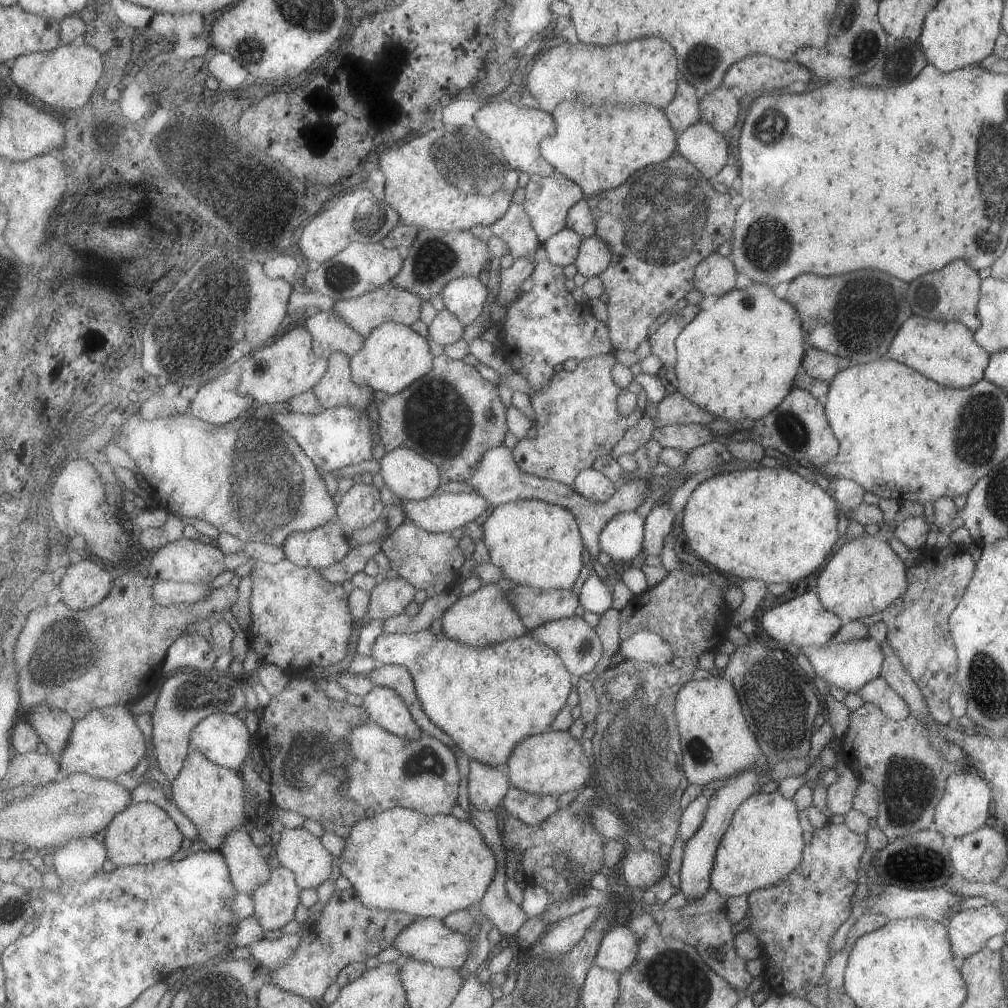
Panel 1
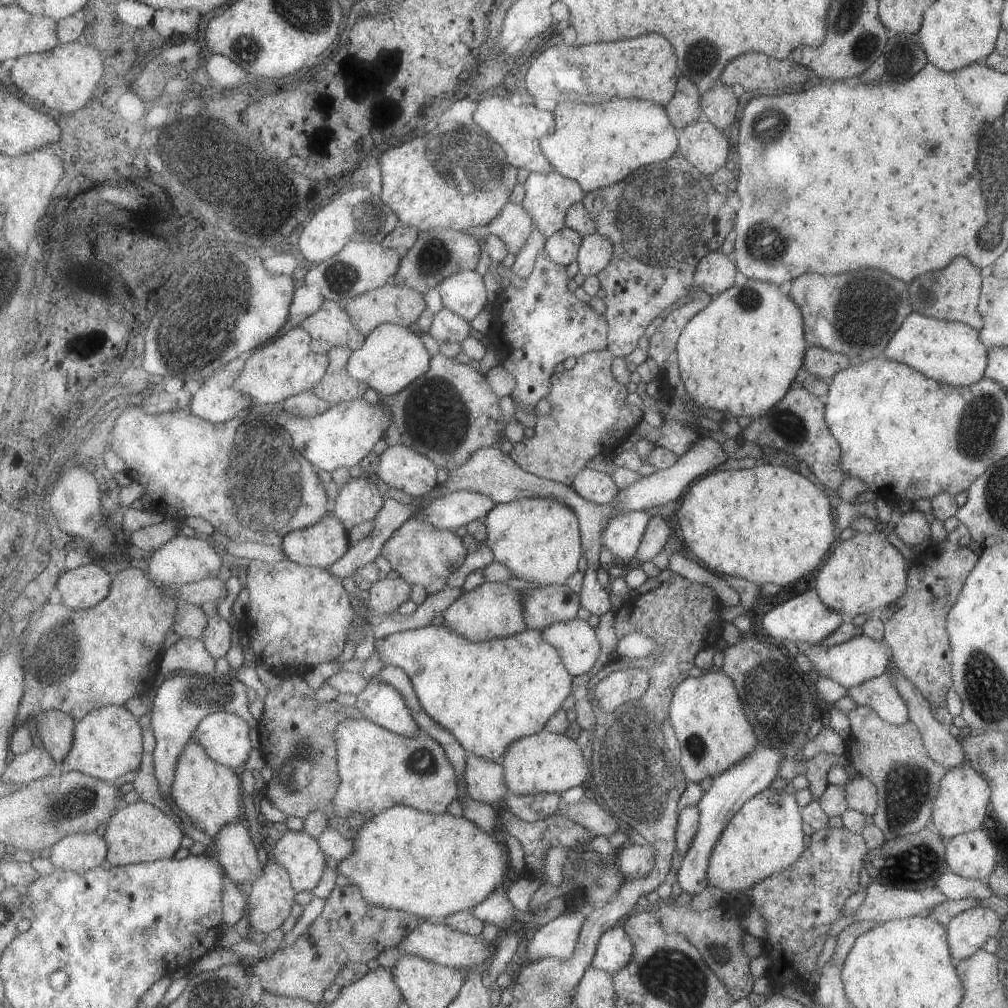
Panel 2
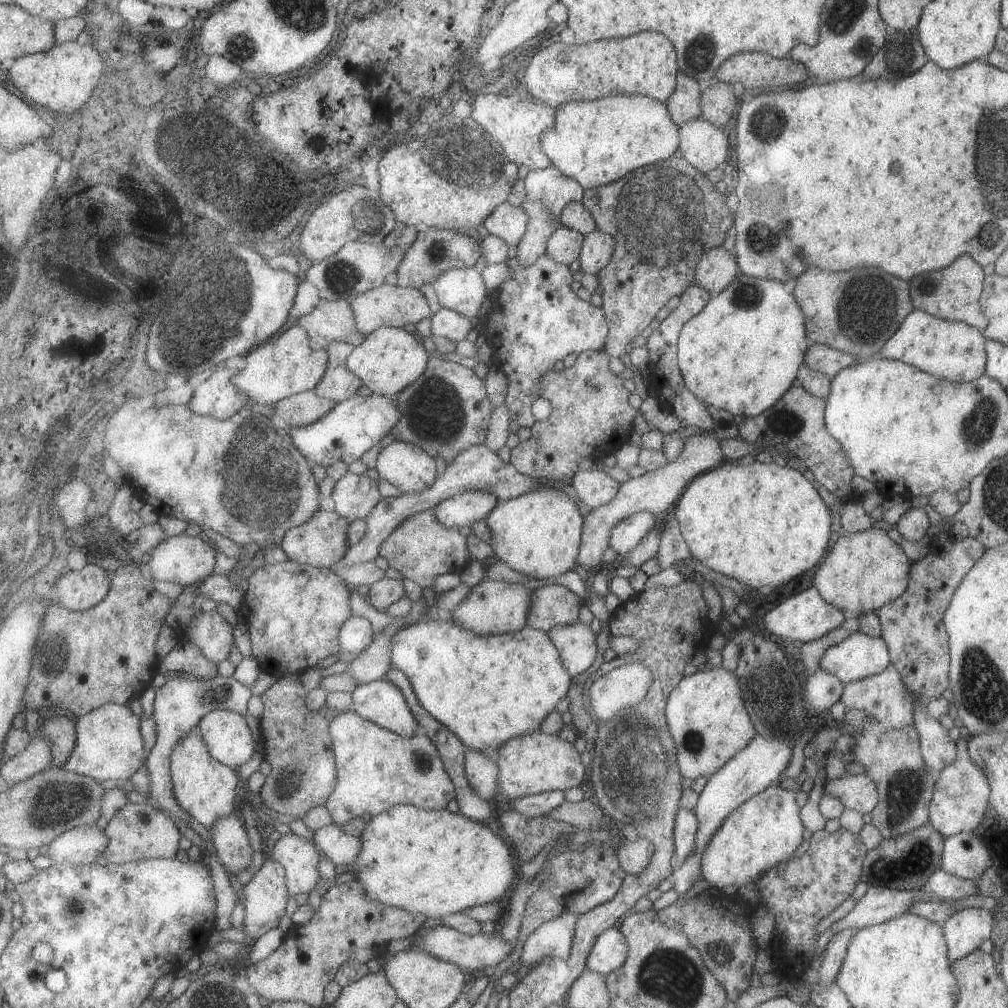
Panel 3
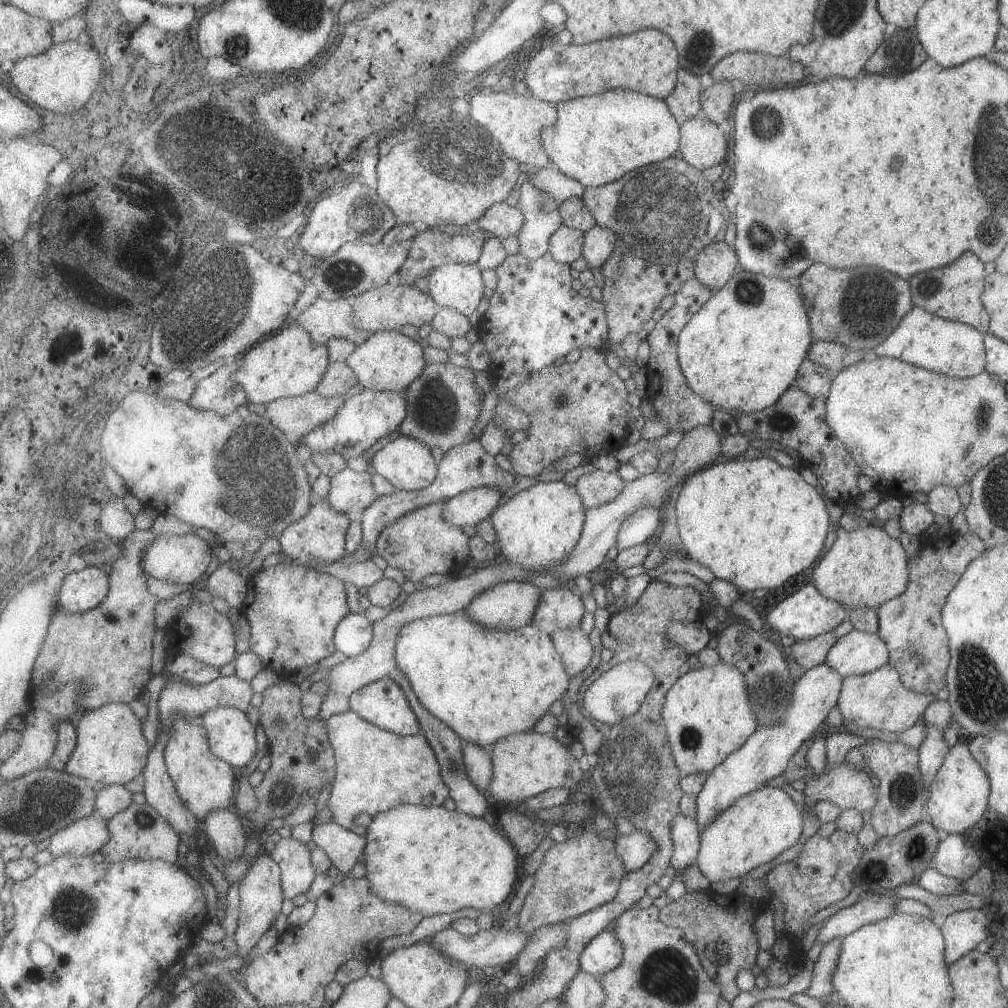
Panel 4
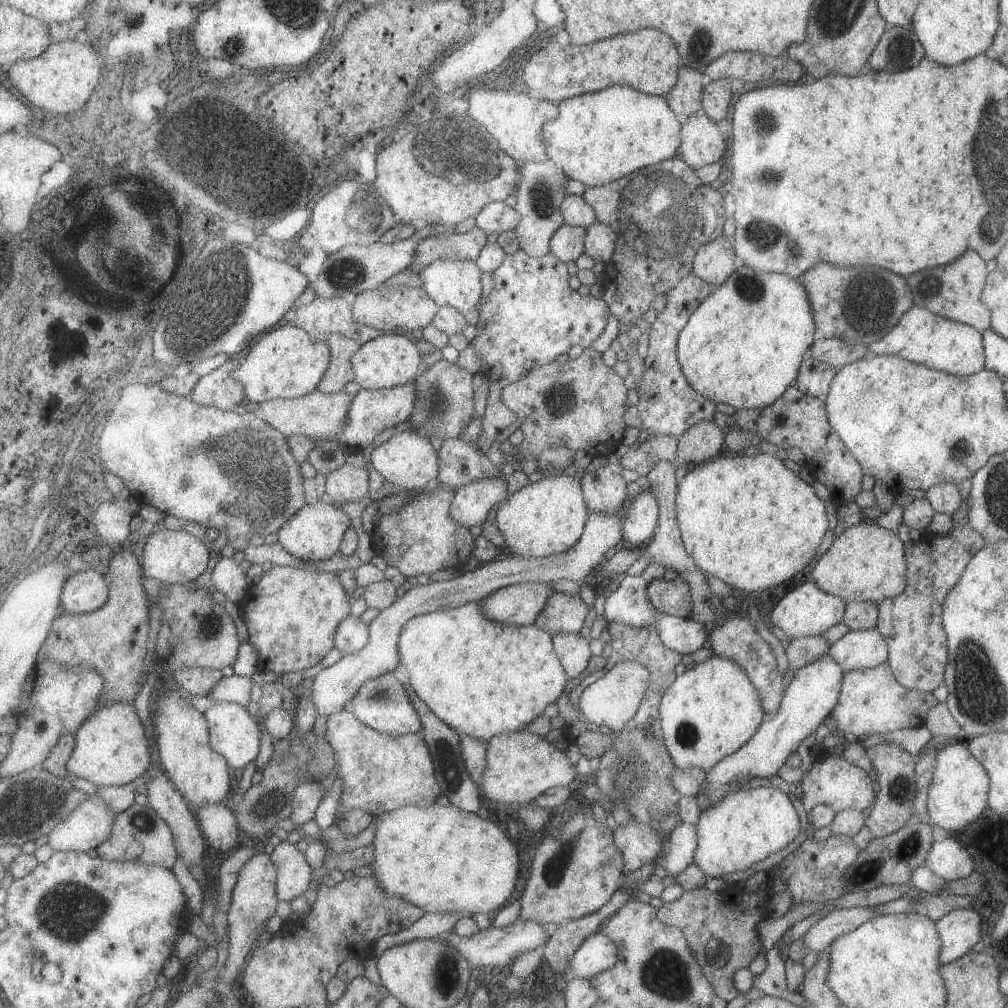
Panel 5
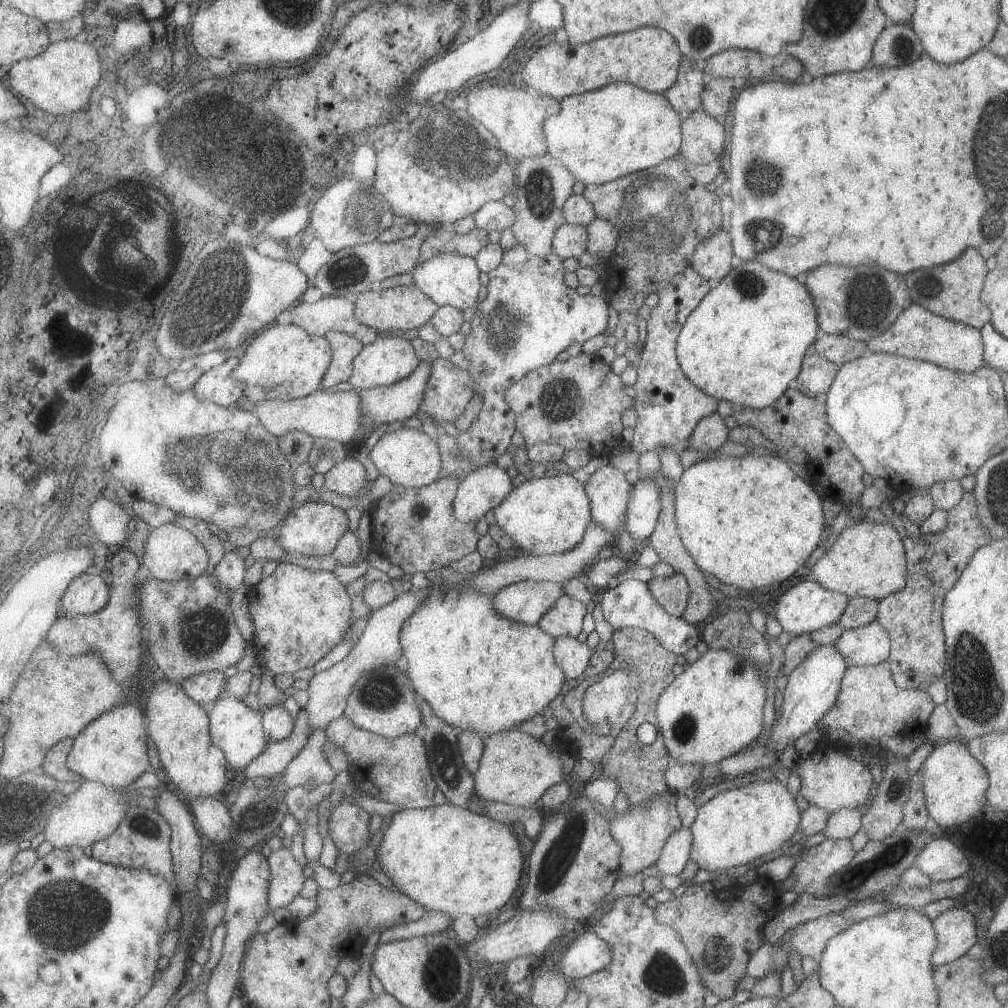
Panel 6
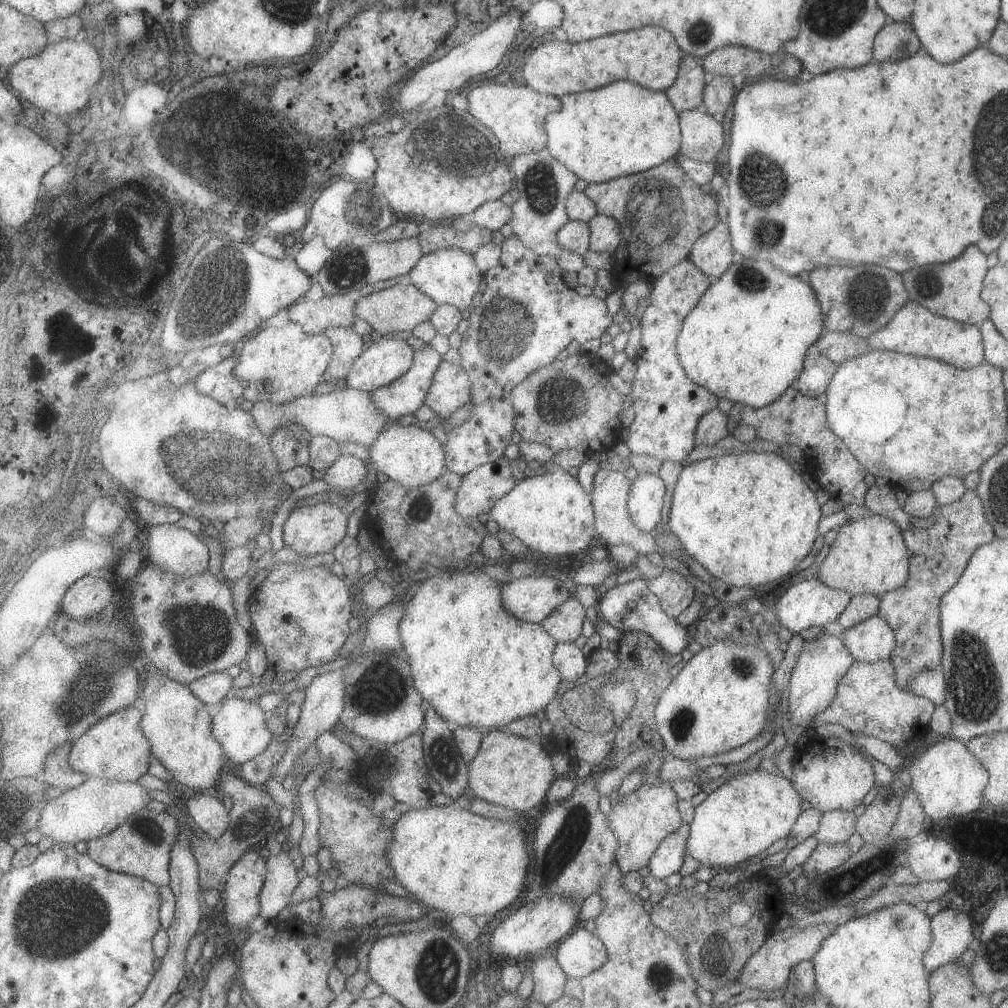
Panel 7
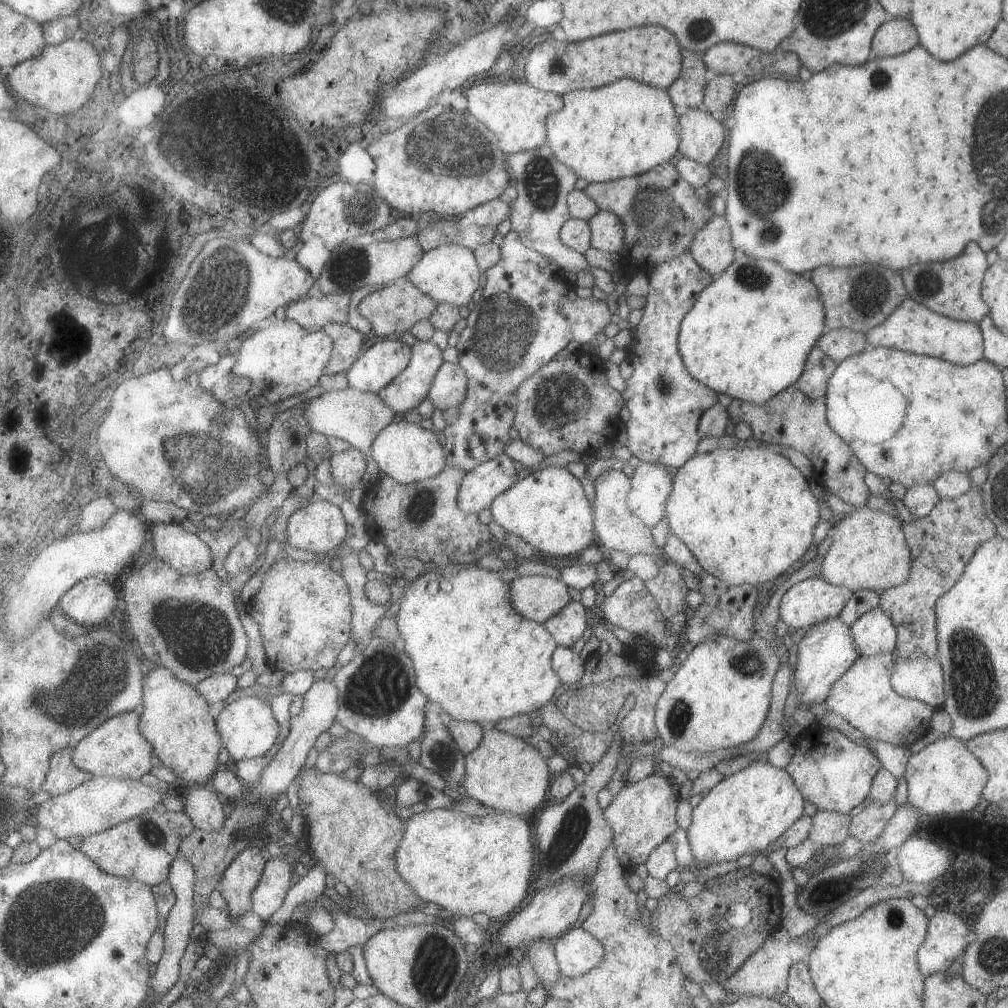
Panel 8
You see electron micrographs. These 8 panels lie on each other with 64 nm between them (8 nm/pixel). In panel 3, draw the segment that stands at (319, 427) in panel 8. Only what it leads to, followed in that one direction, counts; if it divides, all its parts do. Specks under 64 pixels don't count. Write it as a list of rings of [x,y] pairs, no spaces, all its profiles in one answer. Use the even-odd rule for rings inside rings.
[[[311,389],[276,402],[273,418],[291,428],[302,427],[323,418],[336,404],[334,400],[323,398],[315,389]]]

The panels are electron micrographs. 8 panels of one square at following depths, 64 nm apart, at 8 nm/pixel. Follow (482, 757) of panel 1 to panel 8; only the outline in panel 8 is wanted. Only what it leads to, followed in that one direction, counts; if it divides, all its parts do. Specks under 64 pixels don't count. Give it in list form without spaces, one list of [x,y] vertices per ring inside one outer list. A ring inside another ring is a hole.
[[[437,561],[433,562],[427,573],[415,580],[407,590],[404,590],[403,597],[400,600],[400,609],[397,613],[398,628],[402,636],[401,646],[414,660],[420,689],[428,696],[431,703],[440,704],[444,711],[449,713],[455,720],[479,723],[485,731],[495,729],[498,723],[504,719],[510,719],[517,715],[534,715],[543,709],[545,705],[548,705],[563,686],[560,674],[557,674],[554,667],[554,652],[559,645],[557,639],[544,624],[529,620],[515,610],[510,599],[511,585],[511,580],[507,580],[505,576],[501,578],[497,571],[489,571],[485,568],[477,568],[473,564],[463,563],[451,563],[446,566]]]

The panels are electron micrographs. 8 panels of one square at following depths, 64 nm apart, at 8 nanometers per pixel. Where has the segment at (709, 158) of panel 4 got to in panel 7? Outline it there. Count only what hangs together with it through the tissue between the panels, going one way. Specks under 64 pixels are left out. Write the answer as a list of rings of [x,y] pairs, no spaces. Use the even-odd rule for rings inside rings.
[[[691,109],[679,113],[679,156],[700,163],[714,161],[715,154],[723,148],[723,128],[720,119],[707,114],[704,109]]]

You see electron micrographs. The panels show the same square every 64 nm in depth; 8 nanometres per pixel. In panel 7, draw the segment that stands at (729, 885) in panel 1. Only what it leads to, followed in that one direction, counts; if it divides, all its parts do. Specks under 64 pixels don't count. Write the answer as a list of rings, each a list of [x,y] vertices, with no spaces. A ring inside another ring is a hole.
[[[757,768],[752,774],[744,772],[733,776],[694,807],[692,821],[688,824],[686,854],[704,867],[721,871],[745,864],[776,840],[787,838],[802,813],[799,804],[801,798],[782,774]]]

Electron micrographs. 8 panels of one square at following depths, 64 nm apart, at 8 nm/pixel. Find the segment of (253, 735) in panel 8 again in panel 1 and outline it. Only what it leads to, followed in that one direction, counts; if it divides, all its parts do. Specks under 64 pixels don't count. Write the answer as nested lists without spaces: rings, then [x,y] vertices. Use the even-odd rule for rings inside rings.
[[[216,713],[199,722],[191,738],[192,750],[203,752],[217,765],[241,770],[249,754],[250,729],[233,714]]]

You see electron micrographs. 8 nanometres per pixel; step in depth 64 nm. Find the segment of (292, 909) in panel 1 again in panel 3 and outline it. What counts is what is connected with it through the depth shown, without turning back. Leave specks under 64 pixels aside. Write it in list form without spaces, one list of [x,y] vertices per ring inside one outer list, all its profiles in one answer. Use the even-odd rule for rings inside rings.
[[[268,854],[265,863],[244,887],[246,913],[241,929],[247,935],[257,939],[259,936],[263,936],[265,932],[277,928],[279,920],[287,914],[287,902],[291,896],[288,887],[288,874],[285,867]]]

